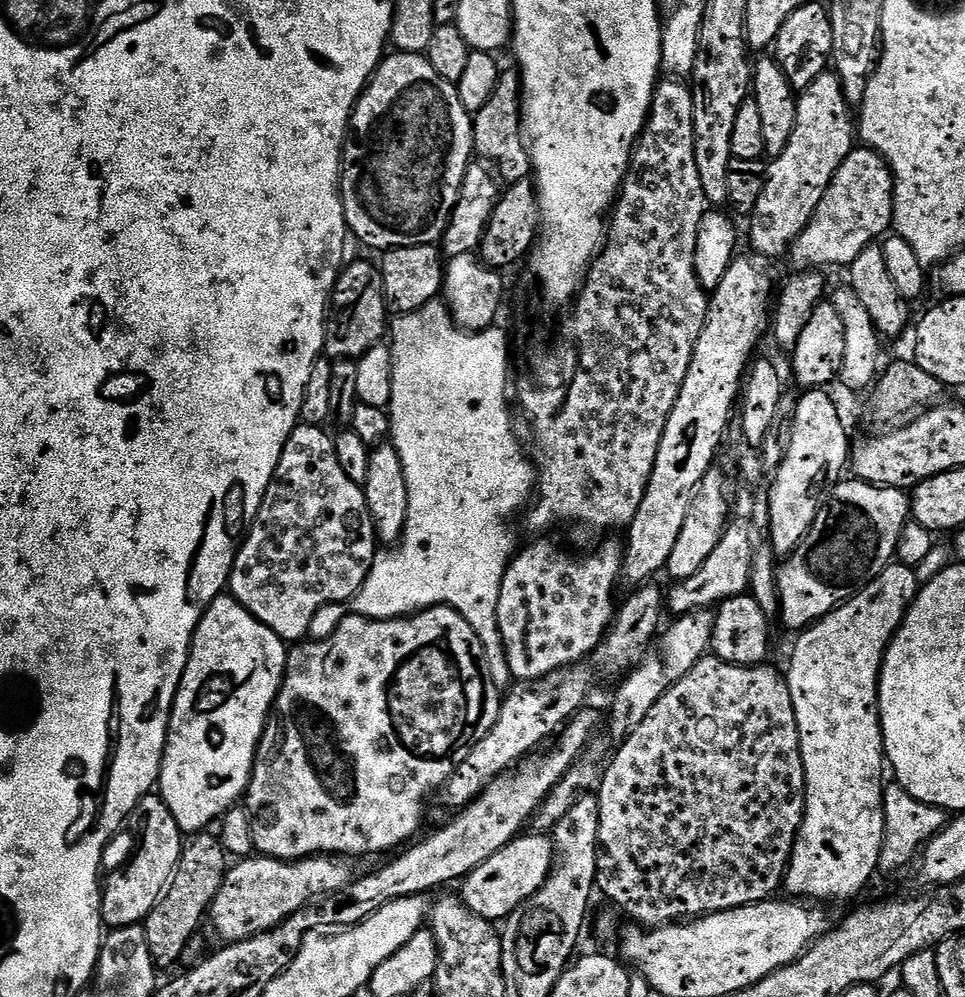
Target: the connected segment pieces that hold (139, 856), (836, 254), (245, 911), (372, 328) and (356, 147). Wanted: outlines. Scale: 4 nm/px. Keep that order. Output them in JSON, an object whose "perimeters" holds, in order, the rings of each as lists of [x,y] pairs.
{"perimeters":[[[[149,794],[141,798],[132,811],[130,828],[131,824],[140,839],[136,844],[136,853],[129,858],[125,868],[120,868],[109,876],[107,873],[102,884],[100,918],[109,929],[125,928],[131,924],[143,925],[150,910],[154,910],[154,906],[164,895],[180,861],[182,833],[178,822],[174,822],[174,814],[170,814],[159,794]]],[[[867,146],[853,147],[826,186],[808,227],[791,246],[795,267],[824,270],[827,264],[850,266],[864,248],[877,243],[892,228],[892,185],[892,170],[883,156]]],[[[253,854],[229,867],[228,875],[224,877],[222,886],[214,898],[210,909],[210,924],[216,927],[218,935],[224,942],[249,940],[252,936],[262,934],[274,926],[278,926],[286,918],[290,918],[306,905],[319,901],[321,896],[329,896],[332,892],[342,890],[352,883],[354,871],[351,859],[335,854],[321,854],[310,856],[306,860],[275,860],[273,856]]],[[[356,260],[345,263],[341,273],[336,277],[336,284],[332,287],[330,307],[326,317],[324,330],[324,351],[327,359],[335,362],[337,360],[359,360],[374,345],[385,339],[390,328],[390,313],[388,303],[384,301],[384,287],[380,277],[380,269],[375,263],[368,260]]],[[[393,51],[385,55],[376,72],[364,88],[364,93],[356,101],[352,109],[352,119],[347,137],[344,141],[344,155],[340,170],[340,196],[344,199],[344,217],[348,223],[349,233],[356,236],[368,248],[401,248],[402,246],[418,246],[419,244],[436,244],[443,241],[444,231],[454,214],[454,206],[460,201],[460,191],[466,178],[466,170],[469,164],[473,163],[474,149],[472,147],[472,116],[462,106],[462,98],[458,94],[456,85],[446,82],[434,66],[430,66],[427,55],[419,52],[398,52]]]]}

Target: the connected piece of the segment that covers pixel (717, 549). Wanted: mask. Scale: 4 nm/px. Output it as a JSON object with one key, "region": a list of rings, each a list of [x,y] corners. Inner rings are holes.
{"region":[[[729,523],[718,546],[714,546],[714,554],[706,558],[702,570],[695,572],[691,578],[675,581],[676,589],[673,590],[672,596],[670,592],[670,604],[672,600],[673,606],[678,610],[677,613],[687,614],[697,610],[708,610],[719,605],[721,600],[745,595],[751,589],[752,567],[758,544],[757,541],[752,541],[753,529],[747,523],[744,524]]]}

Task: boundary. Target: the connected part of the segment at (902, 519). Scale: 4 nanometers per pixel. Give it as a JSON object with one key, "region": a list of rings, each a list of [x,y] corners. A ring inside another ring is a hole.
{"region":[[[844,478],[827,493],[810,530],[791,554],[783,557],[776,570],[776,589],[780,595],[779,615],[784,615],[788,628],[803,630],[839,608],[844,601],[856,595],[882,570],[893,563],[899,536],[910,520],[910,496],[903,488],[880,488],[863,480]]]}

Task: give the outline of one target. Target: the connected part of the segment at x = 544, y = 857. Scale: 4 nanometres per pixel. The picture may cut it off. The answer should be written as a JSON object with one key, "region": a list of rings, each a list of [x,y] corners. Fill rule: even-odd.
{"region":[[[544,834],[528,835],[517,836],[505,848],[498,850],[494,858],[482,862],[482,866],[464,877],[462,899],[474,914],[493,922],[504,922],[546,882],[556,861],[553,841]]]}

